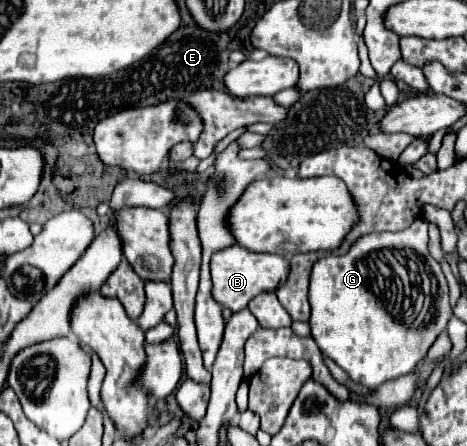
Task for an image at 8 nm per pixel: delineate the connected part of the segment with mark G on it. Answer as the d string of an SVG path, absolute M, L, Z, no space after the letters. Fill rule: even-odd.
M419 217L409 229L403 229L403 231L383 231L383 233L369 233L369 235L363 235L359 237L351 249L345 253L345 255L329 255L329 257L323 257L319 259L315 265L313 265L313 271L311 271L311 279L309 279L309 305L311 305L311 317L309 317L309 327L311 327L311 337L315 339L315 343L319 345L319 349L323 351L323 355L331 357L343 371L347 371L347 375L355 381L355 383L361 383L365 387L371 387L375 389L377 385L381 385L383 381L387 379L395 379L399 375L407 375L415 363L419 359L423 359L429 351L429 347L433 345L433 341L437 339L437 335L441 331L447 329L447 321L451 317L451 307L449 307L449 287L447 287L447 281L445 281L445 275L441 271L441 265L429 255L427 251L427 225L429 221Z

